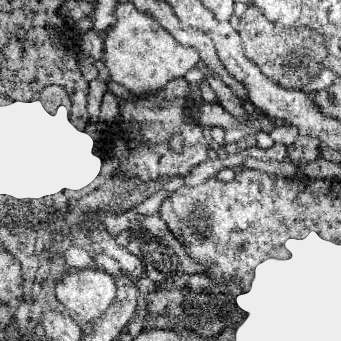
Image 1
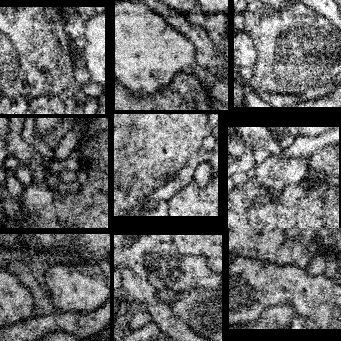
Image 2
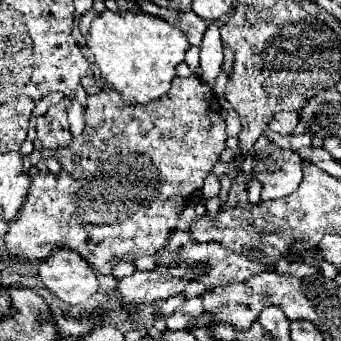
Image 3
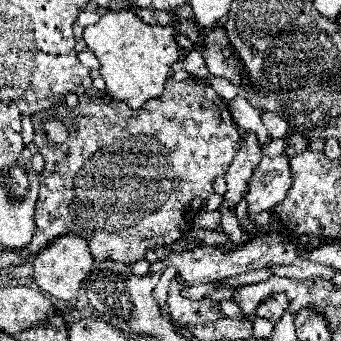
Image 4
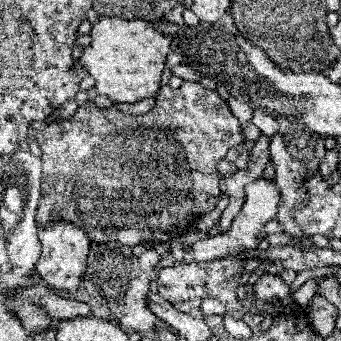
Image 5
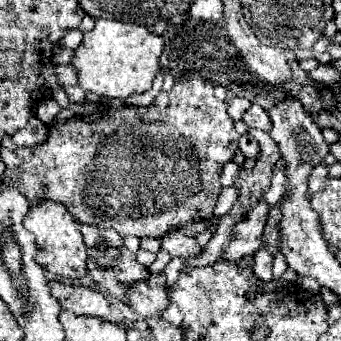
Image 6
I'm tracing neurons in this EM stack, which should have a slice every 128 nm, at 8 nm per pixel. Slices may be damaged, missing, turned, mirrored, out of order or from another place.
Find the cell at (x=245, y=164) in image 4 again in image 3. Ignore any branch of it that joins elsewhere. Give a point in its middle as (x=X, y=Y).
(x=283, y=55)

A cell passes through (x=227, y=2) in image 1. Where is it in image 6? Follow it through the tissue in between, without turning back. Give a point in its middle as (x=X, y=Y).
(x=209, y=8)

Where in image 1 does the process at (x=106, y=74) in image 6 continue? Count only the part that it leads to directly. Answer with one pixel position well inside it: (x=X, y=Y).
(x=140, y=53)

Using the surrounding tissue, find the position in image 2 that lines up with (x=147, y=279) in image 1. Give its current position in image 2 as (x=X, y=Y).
(x=142, y=286)

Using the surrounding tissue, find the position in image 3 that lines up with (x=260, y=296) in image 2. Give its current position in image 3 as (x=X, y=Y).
(x=259, y=309)

